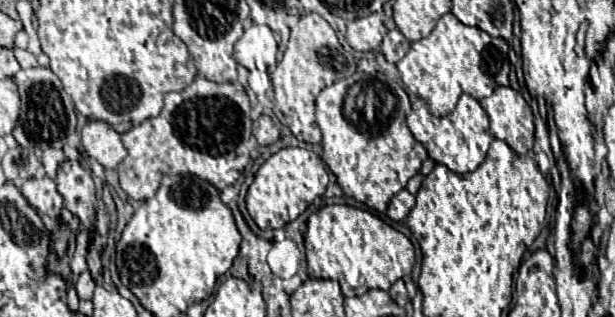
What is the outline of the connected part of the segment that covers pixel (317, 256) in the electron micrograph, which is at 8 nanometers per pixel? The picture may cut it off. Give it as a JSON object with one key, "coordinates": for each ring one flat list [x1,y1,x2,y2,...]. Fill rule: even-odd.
{"coordinates":[[327,205,313,213,305,231,307,273,315,279,339,281,345,297,361,296,369,289,387,291,415,265,413,243,377,215,351,205]]}

